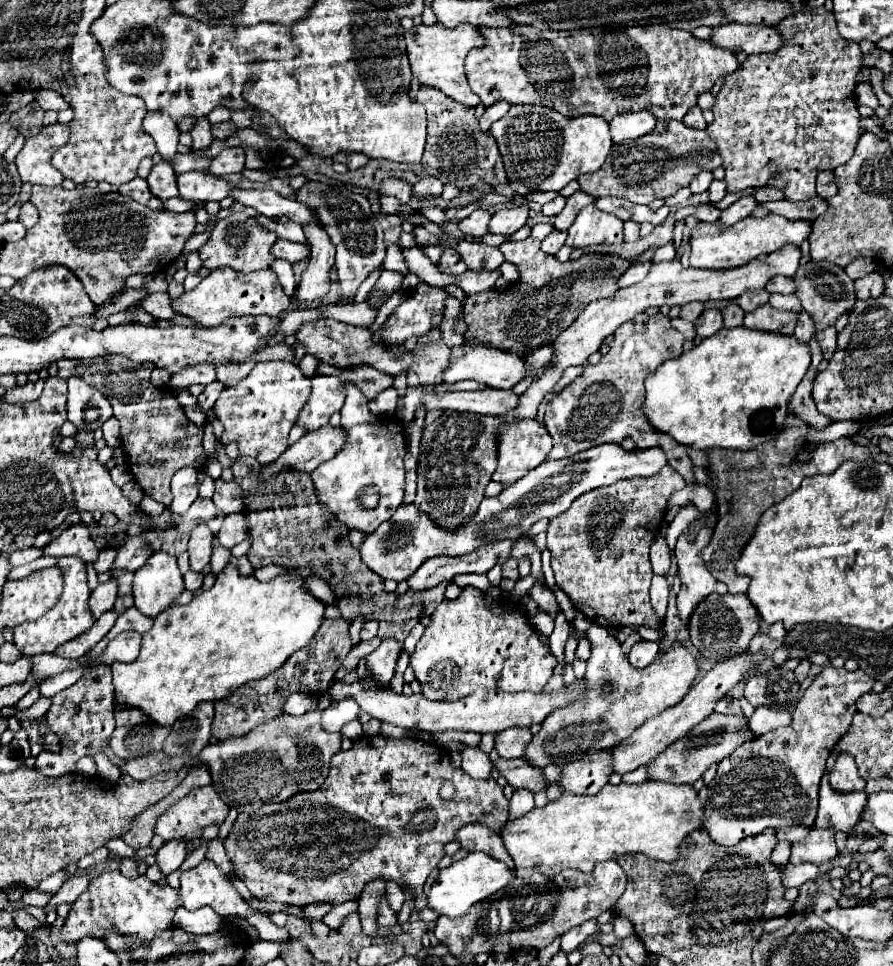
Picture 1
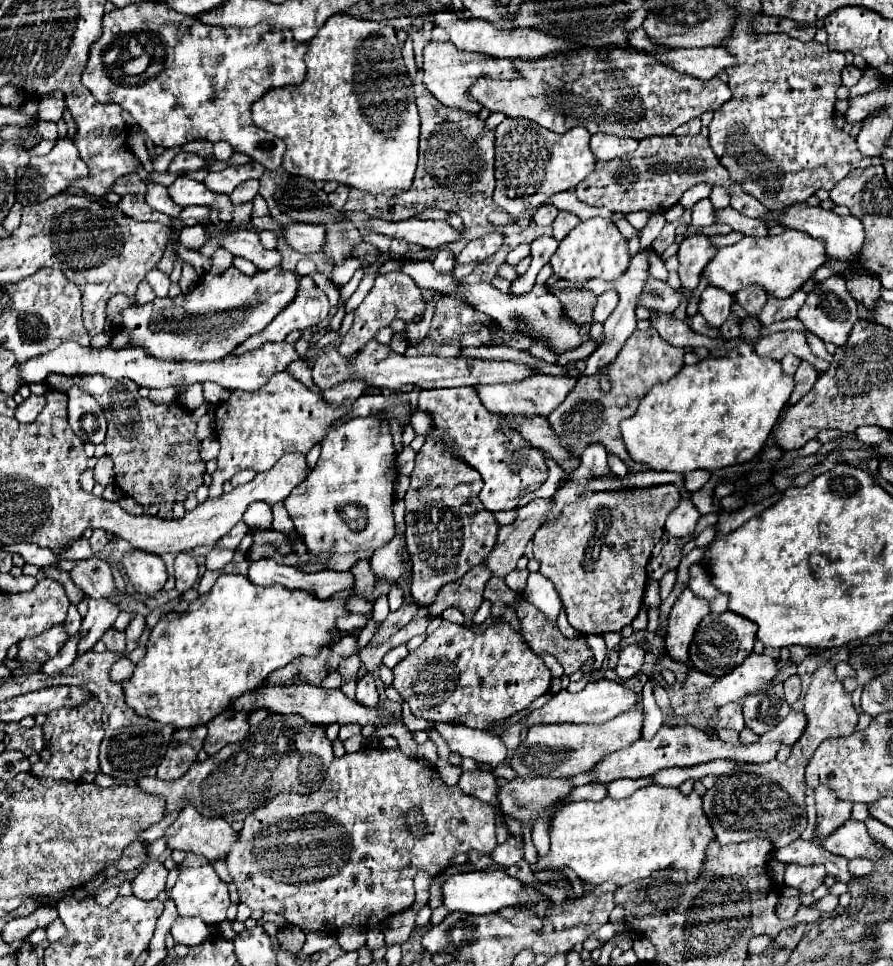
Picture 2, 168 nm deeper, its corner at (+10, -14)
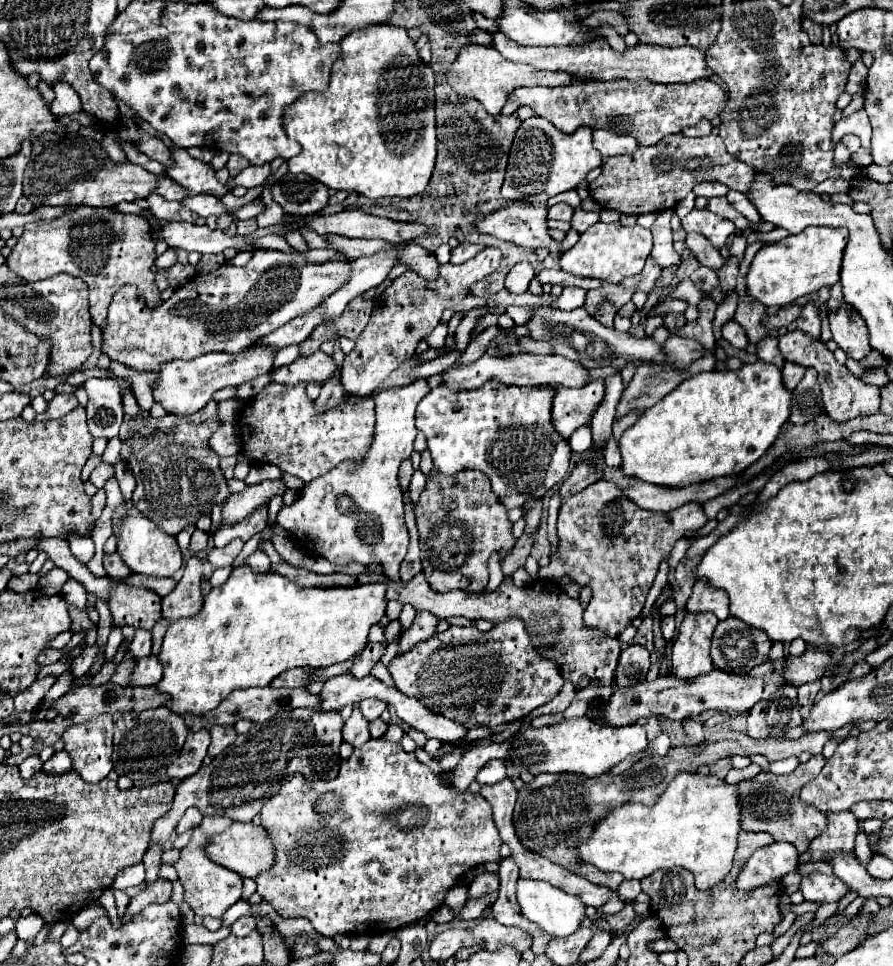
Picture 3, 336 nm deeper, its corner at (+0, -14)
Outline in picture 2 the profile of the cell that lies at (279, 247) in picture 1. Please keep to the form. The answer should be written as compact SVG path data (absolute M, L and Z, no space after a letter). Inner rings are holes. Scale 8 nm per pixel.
M239 229L235 233L223 235L219 247L227 249L233 255L249 259L251 263L255 263L257 269L271 269L271 267L281 265L281 261L283 261L281 253L277 249L273 249L273 251L265 249L259 241L259 235L251 229Z

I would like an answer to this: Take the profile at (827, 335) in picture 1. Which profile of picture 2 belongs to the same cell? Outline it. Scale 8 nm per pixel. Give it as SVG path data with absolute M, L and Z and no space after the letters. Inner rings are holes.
M803 361L801 365L799 365L799 369L797 369L797 373L795 373L795 389L793 389L793 393L791 393L791 399L789 399L789 405L795 405L795 403L799 403L801 401L801 397L805 395L805 393L809 393L811 391L811 387L813 387L813 383L817 381L817 371L807 363L807 361Z

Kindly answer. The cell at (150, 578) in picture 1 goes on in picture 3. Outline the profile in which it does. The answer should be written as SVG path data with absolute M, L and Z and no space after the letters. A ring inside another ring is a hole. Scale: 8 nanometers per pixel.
M137 509L127 511L123 519L121 537L117 539L117 551L133 573L139 573L145 577L173 577L173 573L181 567L181 551L175 537L155 527L155 523L143 517Z

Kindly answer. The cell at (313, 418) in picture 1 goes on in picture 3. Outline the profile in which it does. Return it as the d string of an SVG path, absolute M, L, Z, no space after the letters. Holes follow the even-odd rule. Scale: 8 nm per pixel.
M485 247L473 259L461 265L441 265L439 279L433 283L421 279L419 275L413 275L413 271L405 271L401 277L397 277L377 299L367 327L355 341L355 349L345 355L345 361L341 365L341 381L345 393L349 397L373 395L377 387L391 375L391 371L395 371L403 361L415 355L417 343L439 325L441 313L467 297L469 289L483 277L491 275L499 267L499 263L501 251L497 247Z

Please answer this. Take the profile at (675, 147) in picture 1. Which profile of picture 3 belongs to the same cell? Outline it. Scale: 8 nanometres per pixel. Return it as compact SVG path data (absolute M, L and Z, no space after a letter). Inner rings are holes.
M673 133L661 139L657 145L639 147L633 155L609 157L603 163L601 175L589 183L589 193L605 209L641 215L673 209L701 181L717 181L749 197L755 173L751 167L727 153L719 135L689 139L681 133Z

